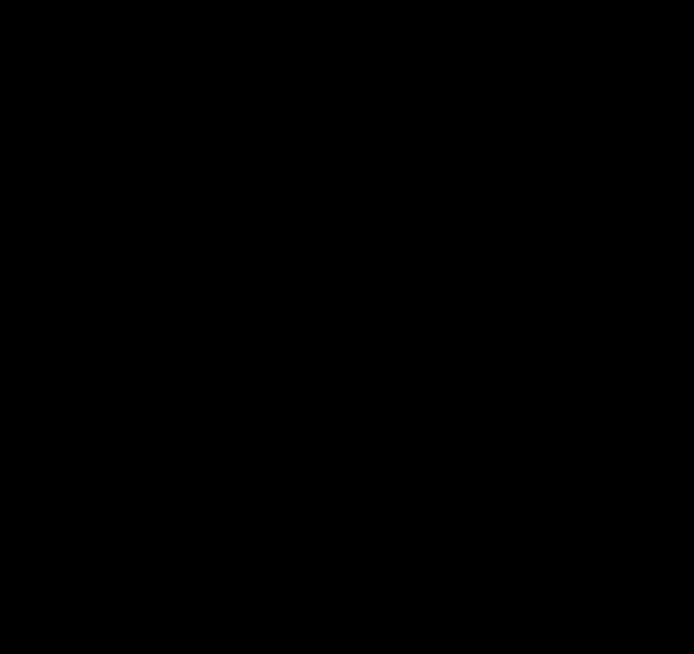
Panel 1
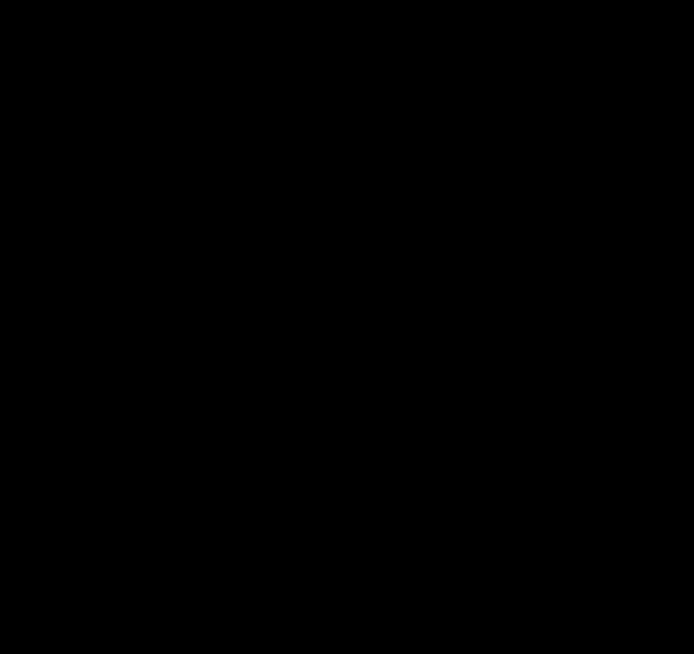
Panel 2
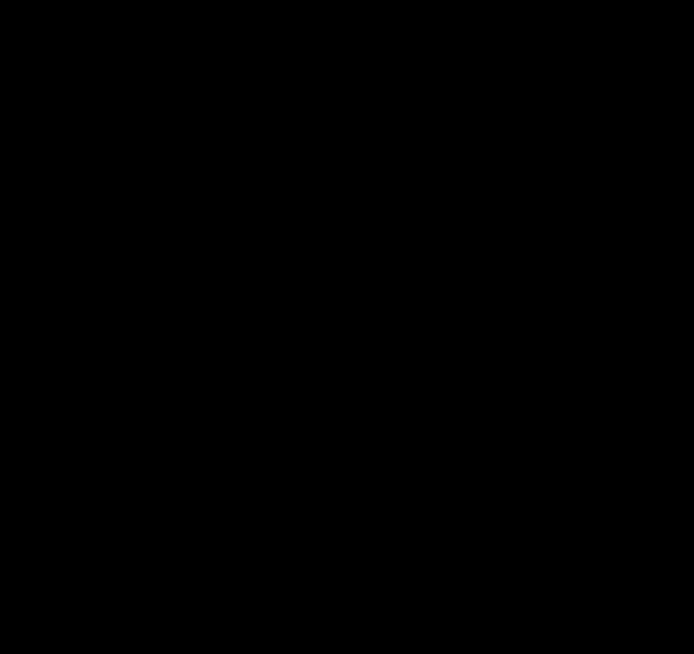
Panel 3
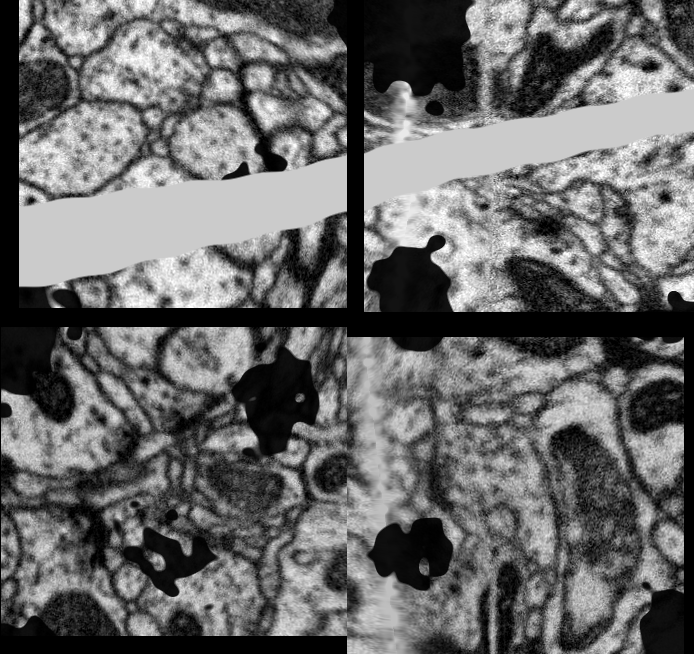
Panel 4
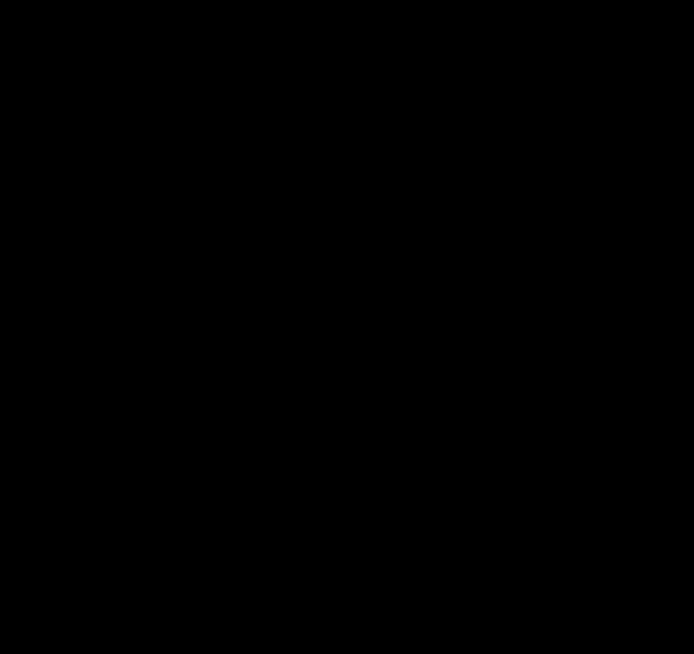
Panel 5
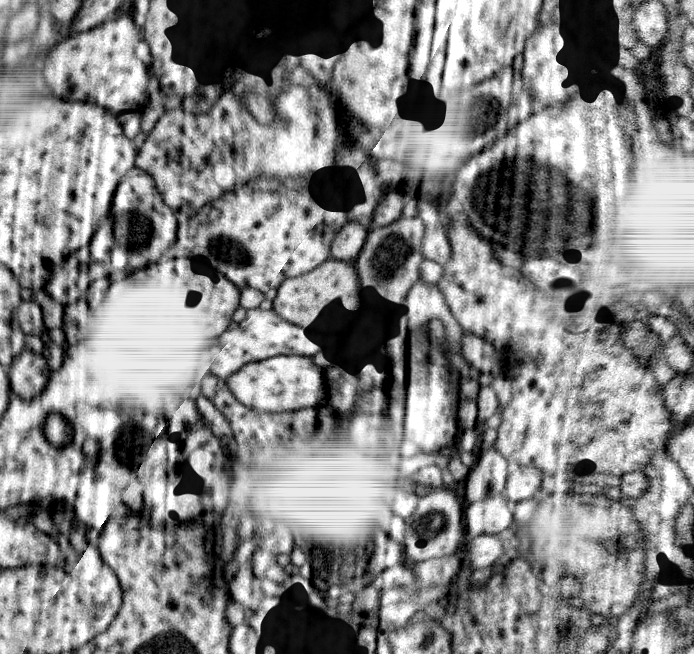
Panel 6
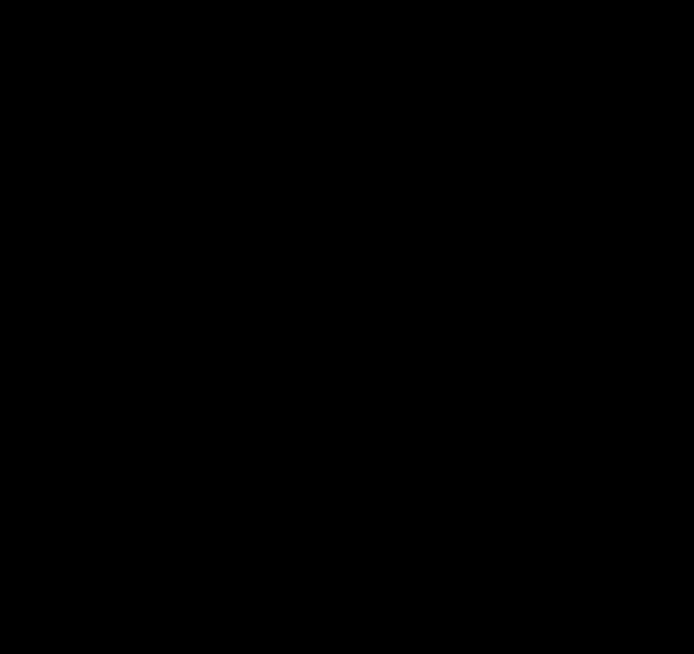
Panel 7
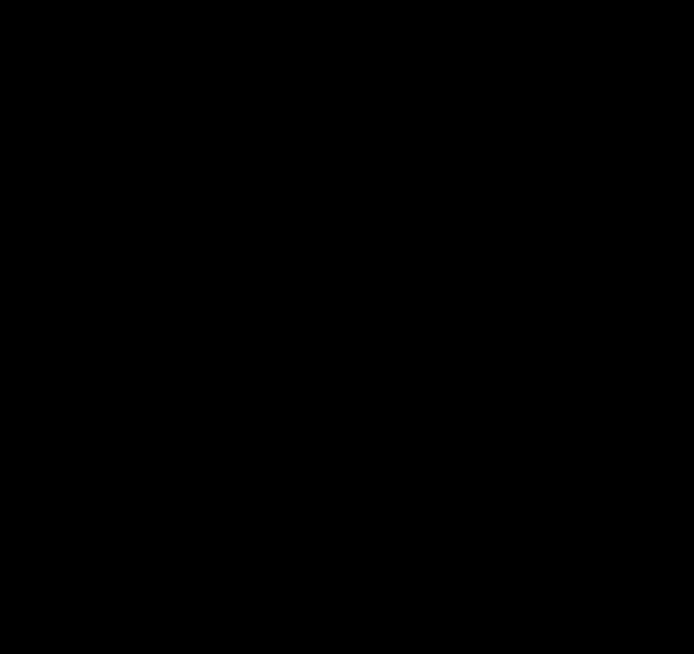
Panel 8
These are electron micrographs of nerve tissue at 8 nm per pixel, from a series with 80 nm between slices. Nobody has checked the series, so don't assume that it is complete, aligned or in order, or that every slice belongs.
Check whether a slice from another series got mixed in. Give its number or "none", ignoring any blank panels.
none

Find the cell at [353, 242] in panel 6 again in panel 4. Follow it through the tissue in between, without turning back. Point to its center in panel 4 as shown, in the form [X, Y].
[224, 87]

